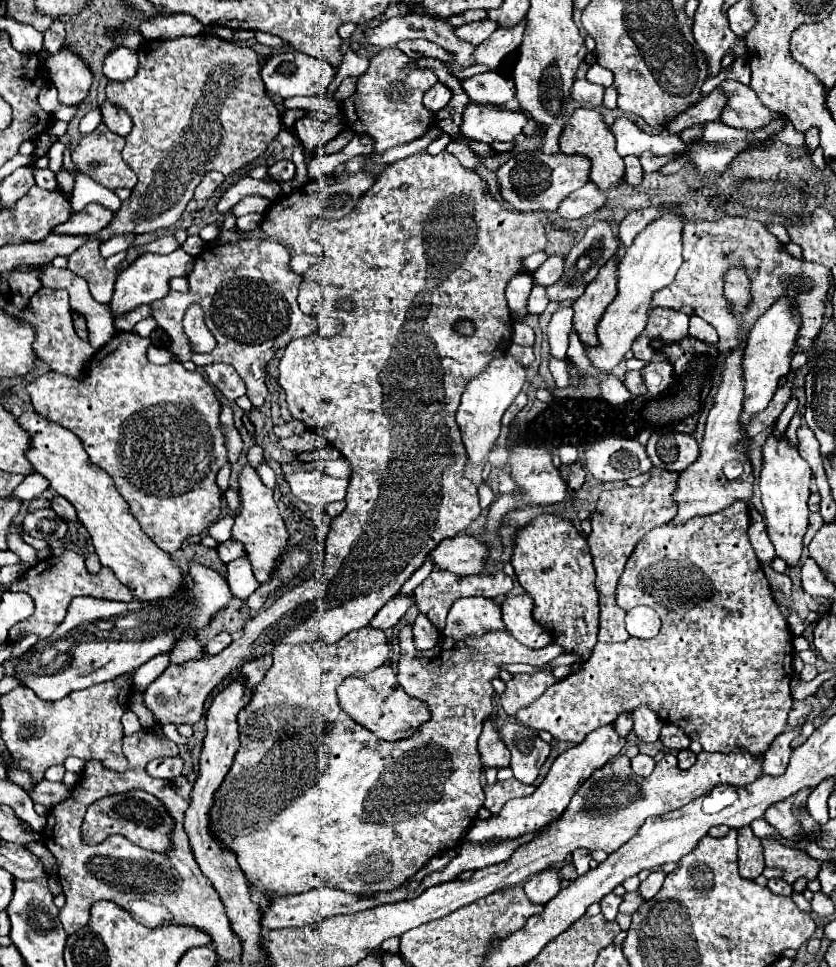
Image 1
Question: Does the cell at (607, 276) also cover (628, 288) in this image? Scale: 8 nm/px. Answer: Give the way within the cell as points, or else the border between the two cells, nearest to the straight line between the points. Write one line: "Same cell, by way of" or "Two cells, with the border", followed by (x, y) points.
Two cells, with the border (584, 346), (593, 348), (599, 345), (596, 328), (599, 326), (607, 307), (617, 296), (618, 266), (621, 257)

